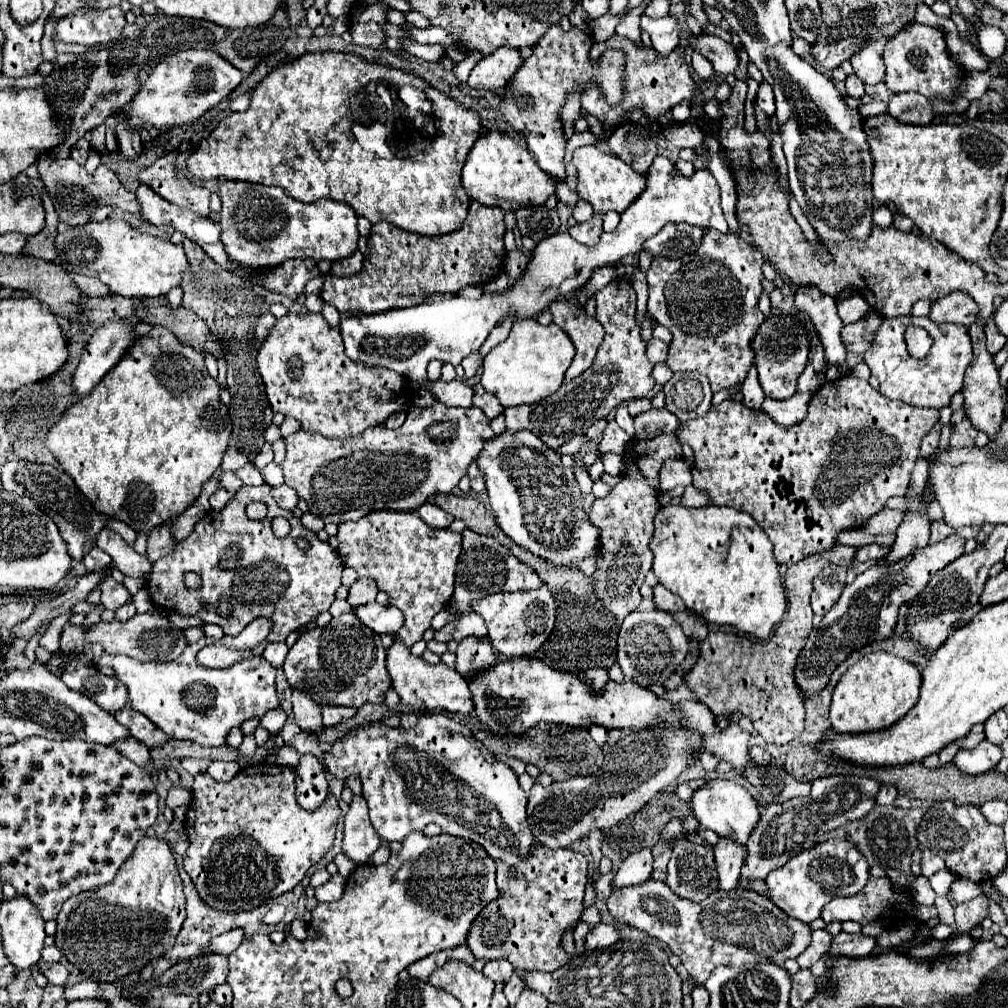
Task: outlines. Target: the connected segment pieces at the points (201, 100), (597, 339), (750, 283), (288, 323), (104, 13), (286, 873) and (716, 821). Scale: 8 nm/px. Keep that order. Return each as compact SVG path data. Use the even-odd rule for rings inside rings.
M181 50L151 68L147 82L127 104L123 116L127 116L127 122L139 130L143 130L147 124L159 128L159 132L165 132L173 126L185 126L219 104L233 88L239 86L241 80L243 74L237 68L231 68L231 64L217 52Z
M575 300L553 302L549 310L553 314L553 322L571 338L577 350L569 370L565 372L567 382L583 374L593 364L597 348L603 340L603 326L595 318L585 316L583 308L577 308Z
M707 230L707 232L705 232L705 236L703 236L703 240L701 240L701 244L699 244L697 256L699 256L697 260L701 260L701 262L669 262L669 264L667 264L665 258L655 258L655 260L651 262L651 268L649 268L649 272L647 272L647 284L649 284L647 312L649 312L651 318L655 318L661 326L665 326L665 328L673 334L673 340L669 342L667 366L669 366L673 372L699 372L699 374L703 374L703 376L709 378L711 390L713 390L713 392L719 392L719 390L723 390L723 388L731 388L731 386L741 384L741 382L745 380L745 376L747 376L747 370L749 370L753 358L755 358L753 338L755 338L755 332L759 330L759 326L761 326L763 320L765 320L763 312L757 308L757 300L759 300L759 296L761 296L761 292L763 292L763 286L761 286L761 284L763 284L763 280L765 280L763 270L761 270L763 264L765 264L765 258L763 258L763 254L761 254L755 246L747 244L739 234L731 234L731 232L721 234L721 232L715 232L715 230Z
M287 314L277 320L275 328L267 336L267 340L259 346L257 368L265 384L267 400L273 412L281 412L283 416L291 416L301 422L303 428L311 432L319 432L331 438L349 438L361 434L369 426L383 424L385 418L393 412L407 410L407 402L413 398L413 390L407 382L405 394L405 378L391 370L371 370L361 362L351 362L343 352L341 334L337 328L331 328L321 314Z
M117 6L107 10L79 10L57 22L53 40L83 46L107 44L121 38L125 24L125 14Z
M253 764L229 780L217 782L207 772L197 774L193 782L193 798L187 812L187 836L189 848L183 856L183 866L193 878L201 898L217 910L253 910L259 904L293 890L307 870L319 862L333 846L339 802L333 794L325 798L315 812L303 810L295 800L295 770L291 766Z
M709 778L691 798L693 804L693 814L699 820L703 828L713 830L719 838L731 838L737 844L747 846L747 840L751 832L755 830L755 824L759 822L759 804L757 800L737 782L729 780L719 780L719 778Z

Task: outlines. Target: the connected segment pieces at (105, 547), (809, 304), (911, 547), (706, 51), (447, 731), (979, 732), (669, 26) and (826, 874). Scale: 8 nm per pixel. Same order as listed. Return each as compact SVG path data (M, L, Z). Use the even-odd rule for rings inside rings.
M103 528L97 536L97 546L113 558L113 566L121 570L125 576L141 578L151 572L151 564L145 556L137 554L133 546L129 546L117 532Z
M805 286L805 288L799 288L795 294L795 308L799 312L807 314L811 318L811 322L815 324L815 330L819 332L819 336L823 340L825 358L829 360L829 364L841 364L843 374L847 374L849 372L849 368L845 366L847 350L839 336L843 322L837 314L835 298L825 296L819 288Z
M909 512L897 530L897 538L891 544L891 552L883 560L879 560L879 566L897 564L911 552L917 552L919 548L927 546L927 542L929 542L929 518L923 512Z
M705 32L693 36L689 42L697 52L701 52L705 58L711 60L711 64L719 74L729 76L735 74L735 70L739 68L739 56L729 42L723 42L721 38Z
M443 714L421 716L409 730L389 728L383 722L353 728L349 736L337 740L331 752L323 756L323 764L339 778L359 774L371 824L387 842L401 842L411 832L423 830L429 822L435 822L451 836L469 838L481 844L495 862L505 862L507 866L525 860L537 844L527 824L527 794L521 790L515 772L505 762L499 762L479 740L475 740L469 728Z
M975 724L975 728L971 728L971 732L963 738L961 746L963 748L975 748L981 740L985 740L985 724Z
M667 14L665 18L659 18L659 20L651 20L647 16L643 16L641 20L643 20L641 28L645 32L649 32L651 44L659 54L665 56L679 44L679 34L681 34L681 26L683 26L681 18Z
M825 840L809 848L807 852L797 854L791 858L783 868L777 868L767 876L767 888L769 898L791 918L797 918L805 924L819 918L821 908L837 898L837 896L853 896L861 888L865 888L869 880L869 864L863 858L863 854L843 840Z

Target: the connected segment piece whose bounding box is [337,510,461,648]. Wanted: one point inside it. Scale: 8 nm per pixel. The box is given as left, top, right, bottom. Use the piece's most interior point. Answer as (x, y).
(415, 564)

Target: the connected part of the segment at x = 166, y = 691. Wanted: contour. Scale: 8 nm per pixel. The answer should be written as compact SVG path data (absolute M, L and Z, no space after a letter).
M103 654L99 666L109 666L115 670L119 680L129 688L129 704L133 710L145 714L157 728L161 728L171 740L191 740L201 746L223 746L231 728L241 726L249 718L261 718L267 710L279 706L275 692L275 666L269 664L263 656L243 660L231 668L211 670L197 664L193 654L181 654L173 662L139 662L129 656L111 656Z

